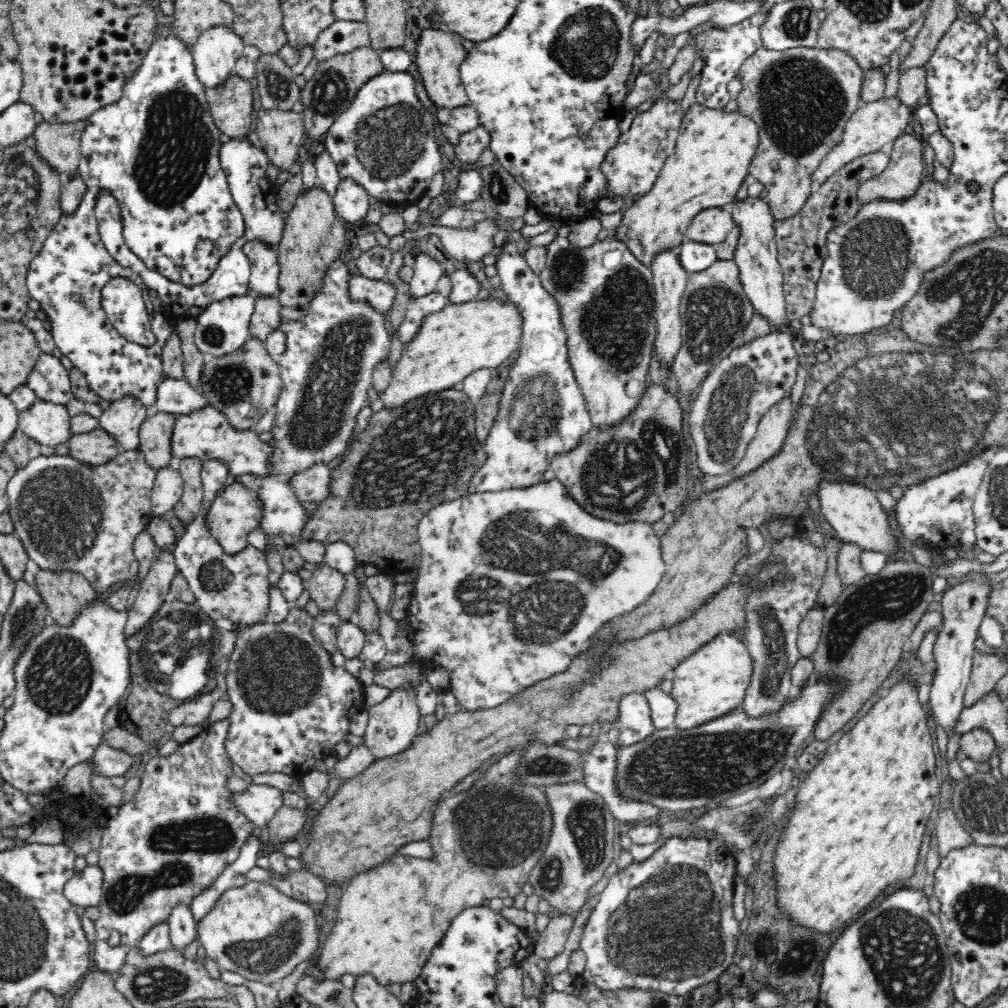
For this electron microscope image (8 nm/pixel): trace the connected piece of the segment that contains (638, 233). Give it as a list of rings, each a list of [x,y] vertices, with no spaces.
[[[694,102],[682,116],[674,152],[664,160],[654,187],[626,205],[612,237],[626,244],[636,260],[650,268],[657,254],[676,250],[686,240],[687,228],[696,214],[736,199],[756,146],[758,127],[752,119]]]

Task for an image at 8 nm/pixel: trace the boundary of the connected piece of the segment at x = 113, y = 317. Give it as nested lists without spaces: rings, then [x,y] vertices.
[[[114,276],[102,286],[100,294],[106,316],[120,336],[145,347],[156,342],[140,287],[127,278]]]

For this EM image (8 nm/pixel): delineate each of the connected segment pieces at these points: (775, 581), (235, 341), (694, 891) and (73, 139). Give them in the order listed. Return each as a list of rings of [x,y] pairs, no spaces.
[[[801,519],[797,520],[796,530],[791,535],[785,535],[776,539],[772,536],[771,552],[764,561],[756,565],[756,572],[746,571],[744,576],[740,576],[739,586],[748,589],[746,600],[744,600],[744,628],[737,633],[740,641],[746,645],[746,650],[752,658],[752,674],[750,674],[750,684],[746,688],[741,707],[749,716],[762,716],[768,712],[774,712],[788,698],[790,698],[792,684],[791,668],[801,659],[798,652],[797,638],[799,624],[806,618],[808,611],[814,608],[817,602],[822,578],[826,574],[826,553],[822,548],[814,545],[810,537],[806,534]]]
[[[248,292],[242,296],[231,296],[212,302],[196,316],[194,344],[198,351],[209,356],[222,356],[244,346],[246,339],[252,336],[250,320],[254,312],[255,294]]]
[[[670,837],[649,858],[633,861],[621,870],[613,869],[581,937],[579,948],[586,955],[581,976],[604,991],[638,988],[675,996],[689,994],[696,986],[716,979],[732,964],[741,935],[732,913],[736,866],[732,852],[720,838]]]
[[[74,123],[36,124],[33,132],[37,153],[64,178],[78,174],[80,162],[81,132]]]

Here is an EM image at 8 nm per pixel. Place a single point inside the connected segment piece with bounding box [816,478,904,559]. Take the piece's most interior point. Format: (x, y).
(853, 511)

